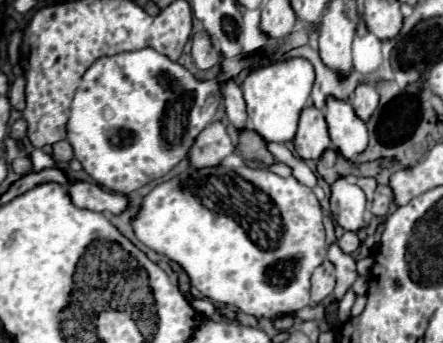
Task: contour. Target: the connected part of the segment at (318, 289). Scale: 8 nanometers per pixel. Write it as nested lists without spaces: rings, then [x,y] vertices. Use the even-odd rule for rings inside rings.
[[[326,259],[320,263],[312,273],[312,289],[310,289],[310,305],[318,305],[324,297],[328,297],[334,291],[336,285],[336,273],[334,265]]]

